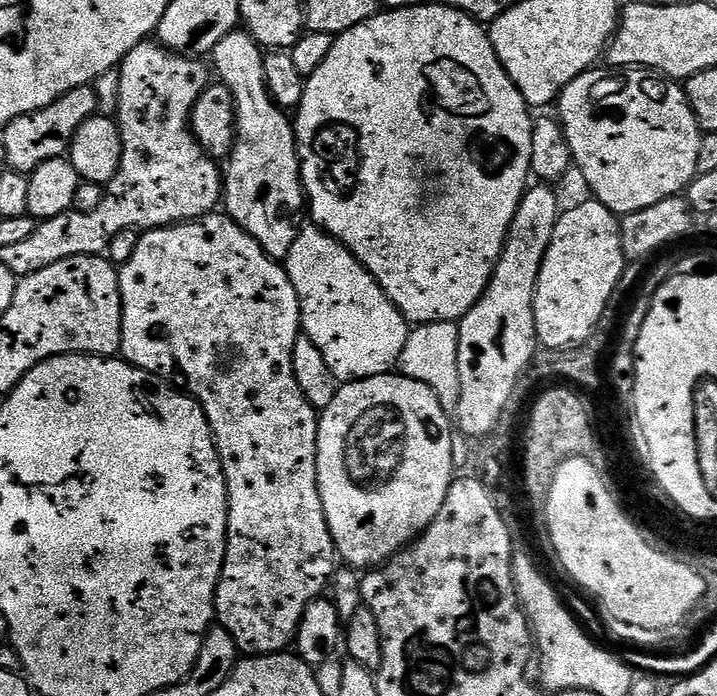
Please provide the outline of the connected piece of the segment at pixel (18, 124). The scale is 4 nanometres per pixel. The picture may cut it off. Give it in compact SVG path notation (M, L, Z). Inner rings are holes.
M83 84L59 96L50 102L50 106L36 108L14 118L2 130L2 143L6 146L9 169L31 174L38 166L42 166L42 162L61 159L72 145L74 134L78 134L78 126L97 115L97 112L96 89L92 84Z

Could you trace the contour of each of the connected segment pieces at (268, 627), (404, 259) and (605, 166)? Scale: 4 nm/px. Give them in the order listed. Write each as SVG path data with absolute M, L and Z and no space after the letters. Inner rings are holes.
M209 214L201 216L199 220L189 220L186 224L173 224L170 228L145 231L139 237L133 256L119 269L119 274L122 306L120 352L123 359L133 364L135 368L152 373L161 381L171 382L177 389L186 389L187 395L191 396L206 414L212 434L216 438L216 453L220 455L220 465L228 487L228 549L224 555L224 569L220 571L220 580L216 584L215 619L219 627L225 628L231 634L241 653L266 656L274 652L283 652L295 641L296 631L306 606L319 597L316 595L324 587L329 587L333 573L338 568L336 544L328 529L322 498L316 485L318 412L310 406L310 402L306 402L294 378L292 365L294 342L297 336L301 335L302 329L298 294L290 282L288 269L281 261L271 260L259 242L245 228L235 224L231 216Z
M426 2L413 8L381 10L366 22L339 33L332 41L330 54L326 54L326 62L322 62L322 66L318 66L318 70L314 70L314 74L304 81L302 102L294 112L294 127L296 151L300 153L302 161L300 176L308 176L303 185L310 212L312 208L311 223L350 249L354 258L358 258L358 262L376 279L378 286L382 286L382 290L391 298L394 306L398 306L409 325L459 322L488 289L492 272L496 269L496 260L502 254L502 246L510 230L510 222L514 222L514 214L529 187L532 176L530 138L533 123L534 116L526 98L522 98L518 86L510 82L498 54L494 54L489 29L481 21L442 2ZM324 120L344 120L348 124L356 124L356 128L360 128L360 136L364 136L364 177L360 183L360 192L356 192L352 200L336 200L336 196L328 196L328 192L324 192L310 159L312 152L306 151L308 144L312 144L312 131L324 124Z
M626 68L623 70L607 70L608 72L596 73L596 70L589 70L574 78L560 91L558 105L560 113L558 119L560 127L564 129L568 145L572 151L572 163L575 171L580 171L582 179L588 183L591 195L600 204L605 204L610 211L615 212L617 217L623 218L638 210L646 210L646 206L654 206L671 196L679 196L687 189L688 185L696 179L696 167L698 166L698 146L700 145L701 131L696 121L696 115L690 110L688 99L683 87L671 78L665 78L660 74L653 74L643 68Z

